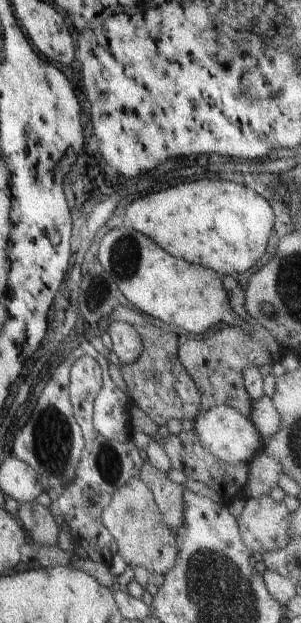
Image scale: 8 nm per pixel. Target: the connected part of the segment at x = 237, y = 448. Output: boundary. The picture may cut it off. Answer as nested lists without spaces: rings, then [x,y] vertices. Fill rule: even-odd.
[[[219,404],[210,407],[205,413],[197,415],[192,422],[191,431],[195,432],[197,444],[201,444],[209,453],[217,459],[221,458],[225,463],[249,463],[252,457],[261,451],[263,443],[258,429],[248,417],[231,406]]]

